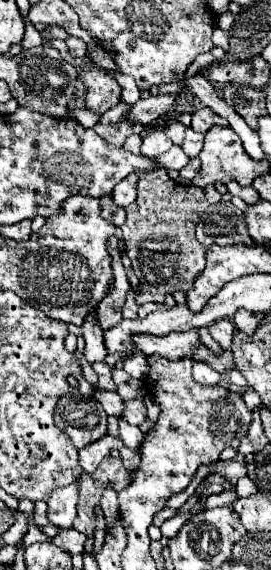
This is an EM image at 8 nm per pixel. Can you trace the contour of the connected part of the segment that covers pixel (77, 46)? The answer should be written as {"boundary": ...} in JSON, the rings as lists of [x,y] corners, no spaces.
{"boundary":[[[69,37],[65,43],[67,43],[67,47],[69,47],[69,55],[73,55],[73,57],[85,57],[87,45],[85,45],[81,39]]]}

